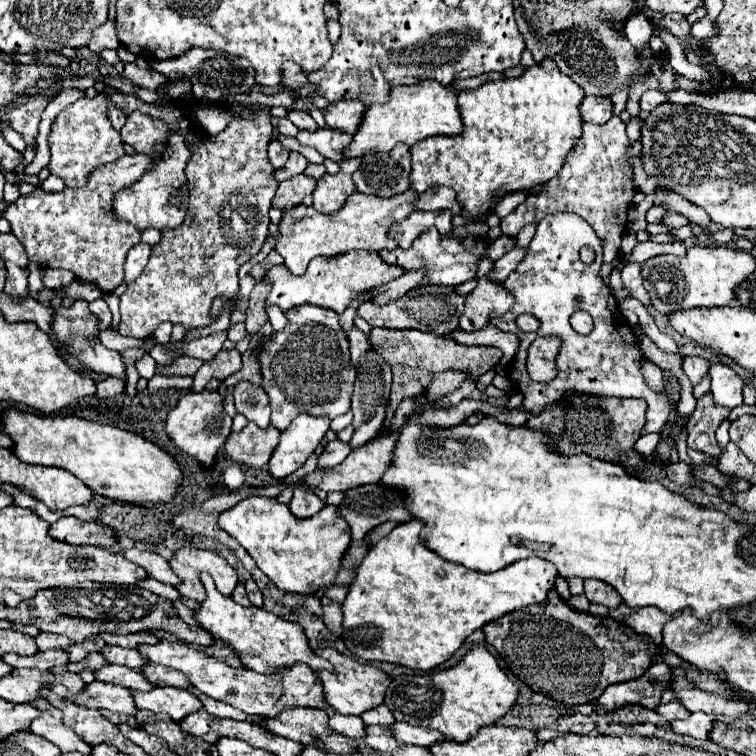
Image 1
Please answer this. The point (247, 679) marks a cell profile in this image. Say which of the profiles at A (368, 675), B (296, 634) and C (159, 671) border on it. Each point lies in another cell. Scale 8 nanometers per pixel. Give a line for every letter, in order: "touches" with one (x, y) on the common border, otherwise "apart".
A: touches (329, 703)
B: touches (271, 672)
C: touches (173, 669)

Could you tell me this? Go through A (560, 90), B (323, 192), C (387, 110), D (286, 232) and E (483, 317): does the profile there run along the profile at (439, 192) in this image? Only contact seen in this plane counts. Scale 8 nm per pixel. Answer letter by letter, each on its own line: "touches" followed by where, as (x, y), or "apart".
A: touches (451, 189)
B: apart
C: apart
D: touches (416, 202)
E: apart

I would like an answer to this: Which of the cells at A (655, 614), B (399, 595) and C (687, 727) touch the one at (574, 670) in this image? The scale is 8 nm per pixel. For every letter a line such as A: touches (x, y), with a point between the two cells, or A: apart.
A: touches (639, 633)
B: touches (519, 607)
C: apart

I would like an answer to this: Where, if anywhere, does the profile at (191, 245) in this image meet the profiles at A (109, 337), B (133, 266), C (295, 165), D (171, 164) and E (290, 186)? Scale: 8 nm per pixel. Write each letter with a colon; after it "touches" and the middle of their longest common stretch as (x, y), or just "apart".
A: touches (131, 336)
B: touches (143, 268)
C: touches (273, 176)
D: touches (189, 196)
E: touches (274, 195)

